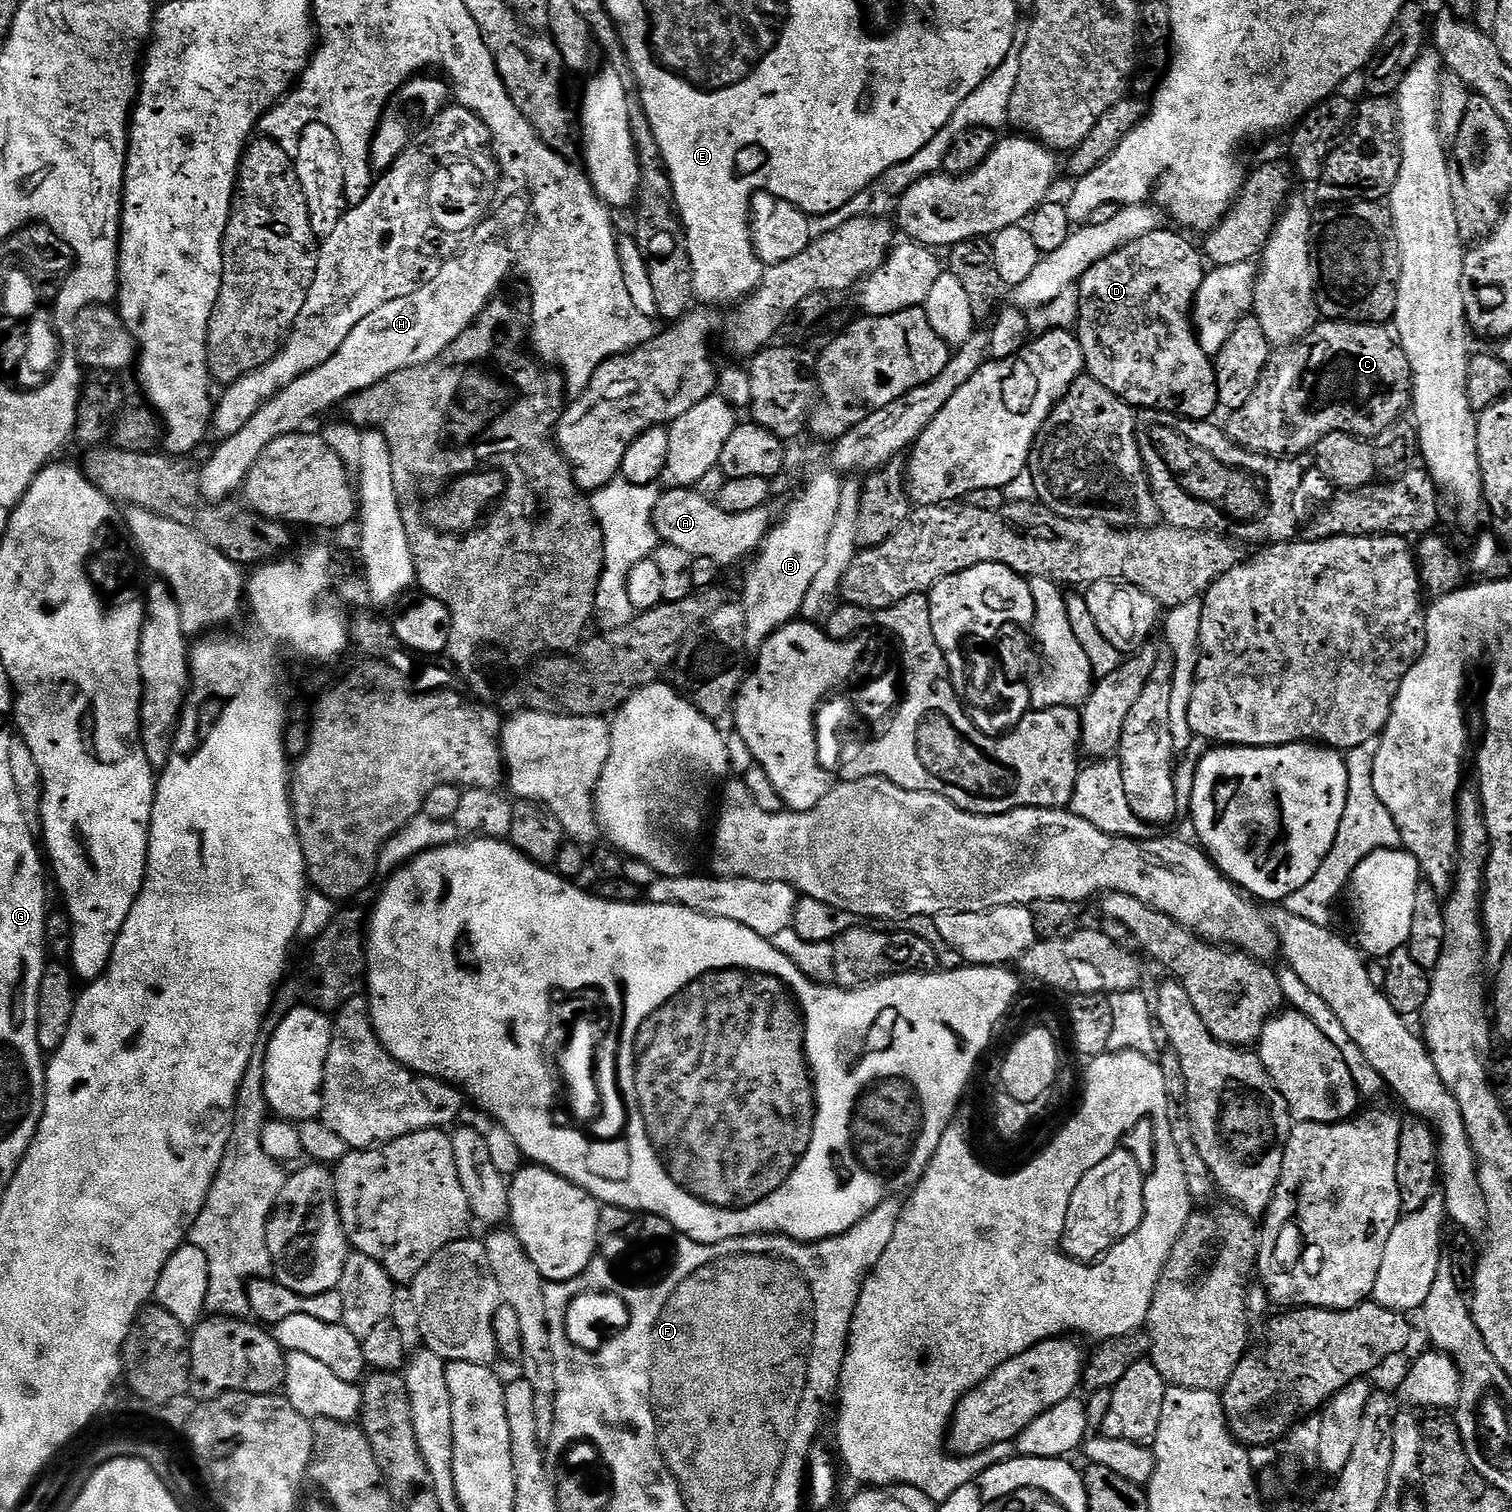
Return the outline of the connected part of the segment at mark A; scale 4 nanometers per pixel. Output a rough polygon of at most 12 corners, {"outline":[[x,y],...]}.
{"outline":[[692,488],[656,497],[657,537],[716,566],[755,553],[770,519]]}

